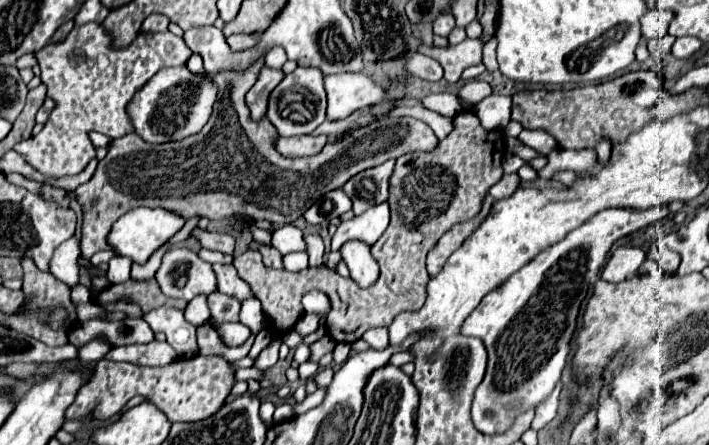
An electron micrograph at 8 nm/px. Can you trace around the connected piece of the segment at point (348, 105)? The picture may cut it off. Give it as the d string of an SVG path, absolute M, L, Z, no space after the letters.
M341 73L325 77L327 119L343 119L355 109L379 103L385 91L361 73Z

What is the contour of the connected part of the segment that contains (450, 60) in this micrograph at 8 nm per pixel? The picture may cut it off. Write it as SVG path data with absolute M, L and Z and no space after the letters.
M483 35L477 39L465 39L459 45L449 45L447 49L439 49L439 47L421 47L419 53L429 55L433 59L437 59L441 63L441 67L445 69L445 79L449 83L459 81L461 71L469 65L479 65L483 63L483 47L485 47L485 39Z

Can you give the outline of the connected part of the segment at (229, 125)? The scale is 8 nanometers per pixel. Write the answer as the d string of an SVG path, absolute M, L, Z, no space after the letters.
M259 59L255 65L251 65L241 73L227 71L213 77L215 83L219 85L219 101L213 107L213 115L209 123L197 135L191 135L181 141L163 143L163 145L145 143L135 133L123 135L121 139L111 141L107 155L105 159L99 161L93 179L77 187L77 199L85 211L83 239L81 239L83 257L89 259L93 253L101 249L109 249L107 233L111 231L111 225L115 223L115 219L141 205L173 209L173 213L181 215L183 219L201 215L201 217L221 221L221 219L231 219L235 215L249 215L255 221L265 219L275 225L287 225L299 219L321 195L337 187L343 187L343 183L347 183L353 175L369 167L381 165L387 159L399 159L409 151L433 151L439 145L437 135L427 123L415 117L387 117L387 119L369 123L369 127L361 127L353 131L353 135L349 135L349 139L341 139L341 143L327 143L327 147L319 155L305 157L305 159L287 159L277 151L277 147L273 147L273 143L277 143L279 139L273 123L269 123L269 119L253 121L245 105L245 93L257 81L261 67L263 67L263 59Z

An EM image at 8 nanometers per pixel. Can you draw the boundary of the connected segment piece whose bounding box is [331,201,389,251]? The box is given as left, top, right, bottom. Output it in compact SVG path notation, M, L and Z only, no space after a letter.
M387 201L377 207L369 207L369 211L365 211L359 217L353 217L351 221L343 221L331 239L331 251L337 251L345 241L351 241L351 239L361 239L373 245L383 235L385 227L389 227Z

